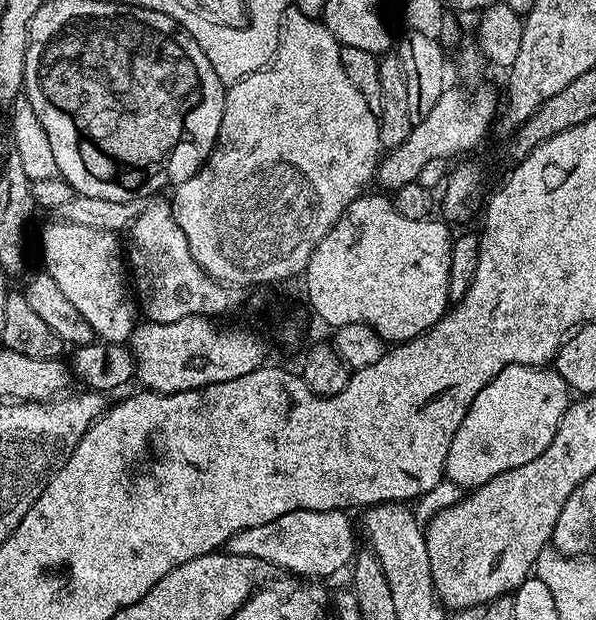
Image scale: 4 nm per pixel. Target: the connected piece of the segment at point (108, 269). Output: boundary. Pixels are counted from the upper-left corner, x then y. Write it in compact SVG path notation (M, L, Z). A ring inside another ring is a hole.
M63 221L55 222L40 235L40 247L44 250L43 270L54 277L58 289L62 289L62 294L74 304L74 309L86 317L97 340L127 344L138 322L138 307L130 298L122 243L116 240L119 238L111 231L86 229L86 225Z

